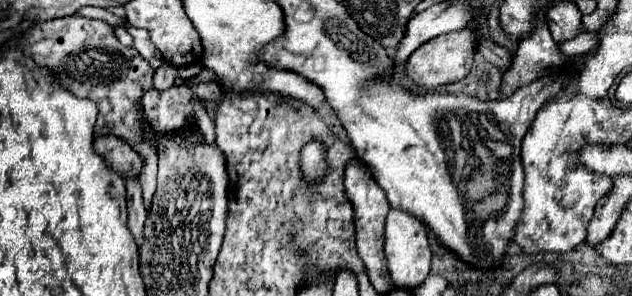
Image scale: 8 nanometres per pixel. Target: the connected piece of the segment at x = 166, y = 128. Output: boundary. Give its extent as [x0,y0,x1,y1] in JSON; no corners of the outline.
[141,85,195,133]

